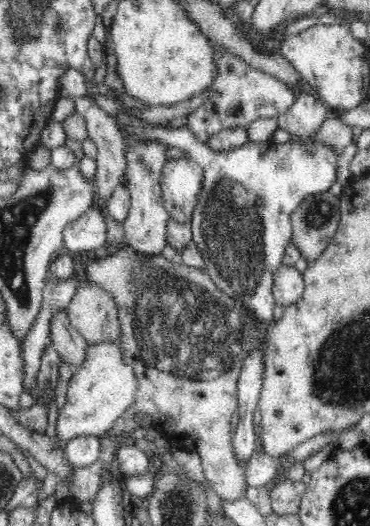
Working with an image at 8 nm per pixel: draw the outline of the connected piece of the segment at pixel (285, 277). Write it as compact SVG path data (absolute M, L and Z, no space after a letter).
M279 266L273 276L272 294L276 303L282 306L295 304L305 289L302 274L295 266Z

